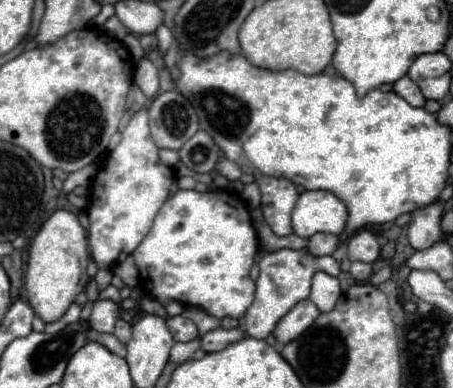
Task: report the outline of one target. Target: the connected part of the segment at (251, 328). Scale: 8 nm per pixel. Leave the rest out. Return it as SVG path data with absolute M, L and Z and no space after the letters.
M287 248L287 250L277 250L277 252L265 254L259 262L255 300L245 314L243 328L245 328L247 336L267 338L273 332L277 320L281 320L281 316L285 316L285 312L289 312L289 308L293 308L293 304L309 298L311 280L317 272L327 272L329 276L339 276L339 262L333 256L321 256L321 258L313 256L305 248L301 250Z

